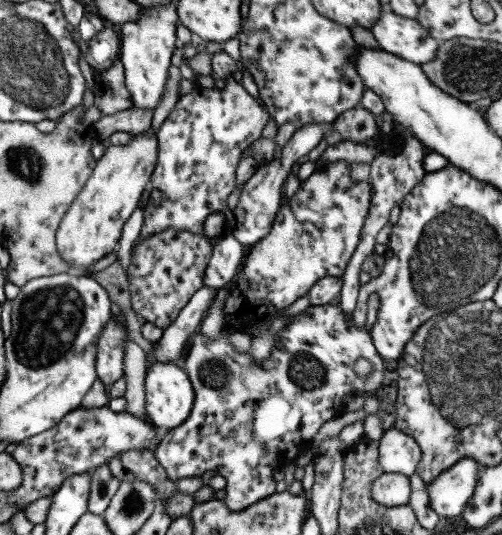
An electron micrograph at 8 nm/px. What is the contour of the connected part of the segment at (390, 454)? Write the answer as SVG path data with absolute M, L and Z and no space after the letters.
M396 427L385 431L379 440L379 463L384 473L405 474L408 478L416 473L416 467L421 457L419 444L407 434Z

